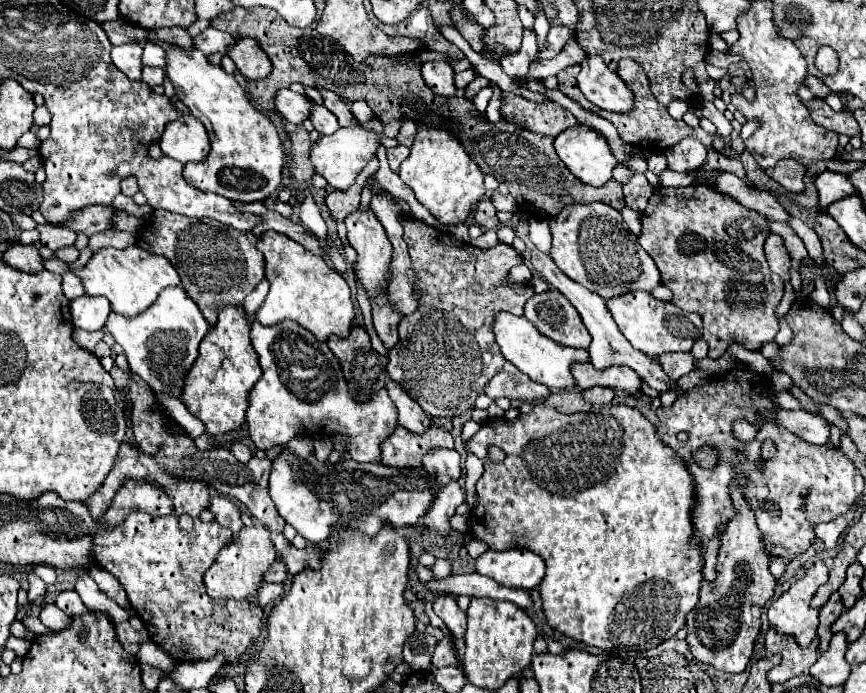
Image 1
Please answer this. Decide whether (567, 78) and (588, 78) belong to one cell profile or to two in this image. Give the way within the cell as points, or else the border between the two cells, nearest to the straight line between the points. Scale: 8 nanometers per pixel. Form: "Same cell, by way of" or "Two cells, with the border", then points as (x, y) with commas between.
Two cells, with the border (580, 65), (582, 70), (577, 75), (578, 86), (582, 90), (582, 94), (592, 104), (601, 109)

